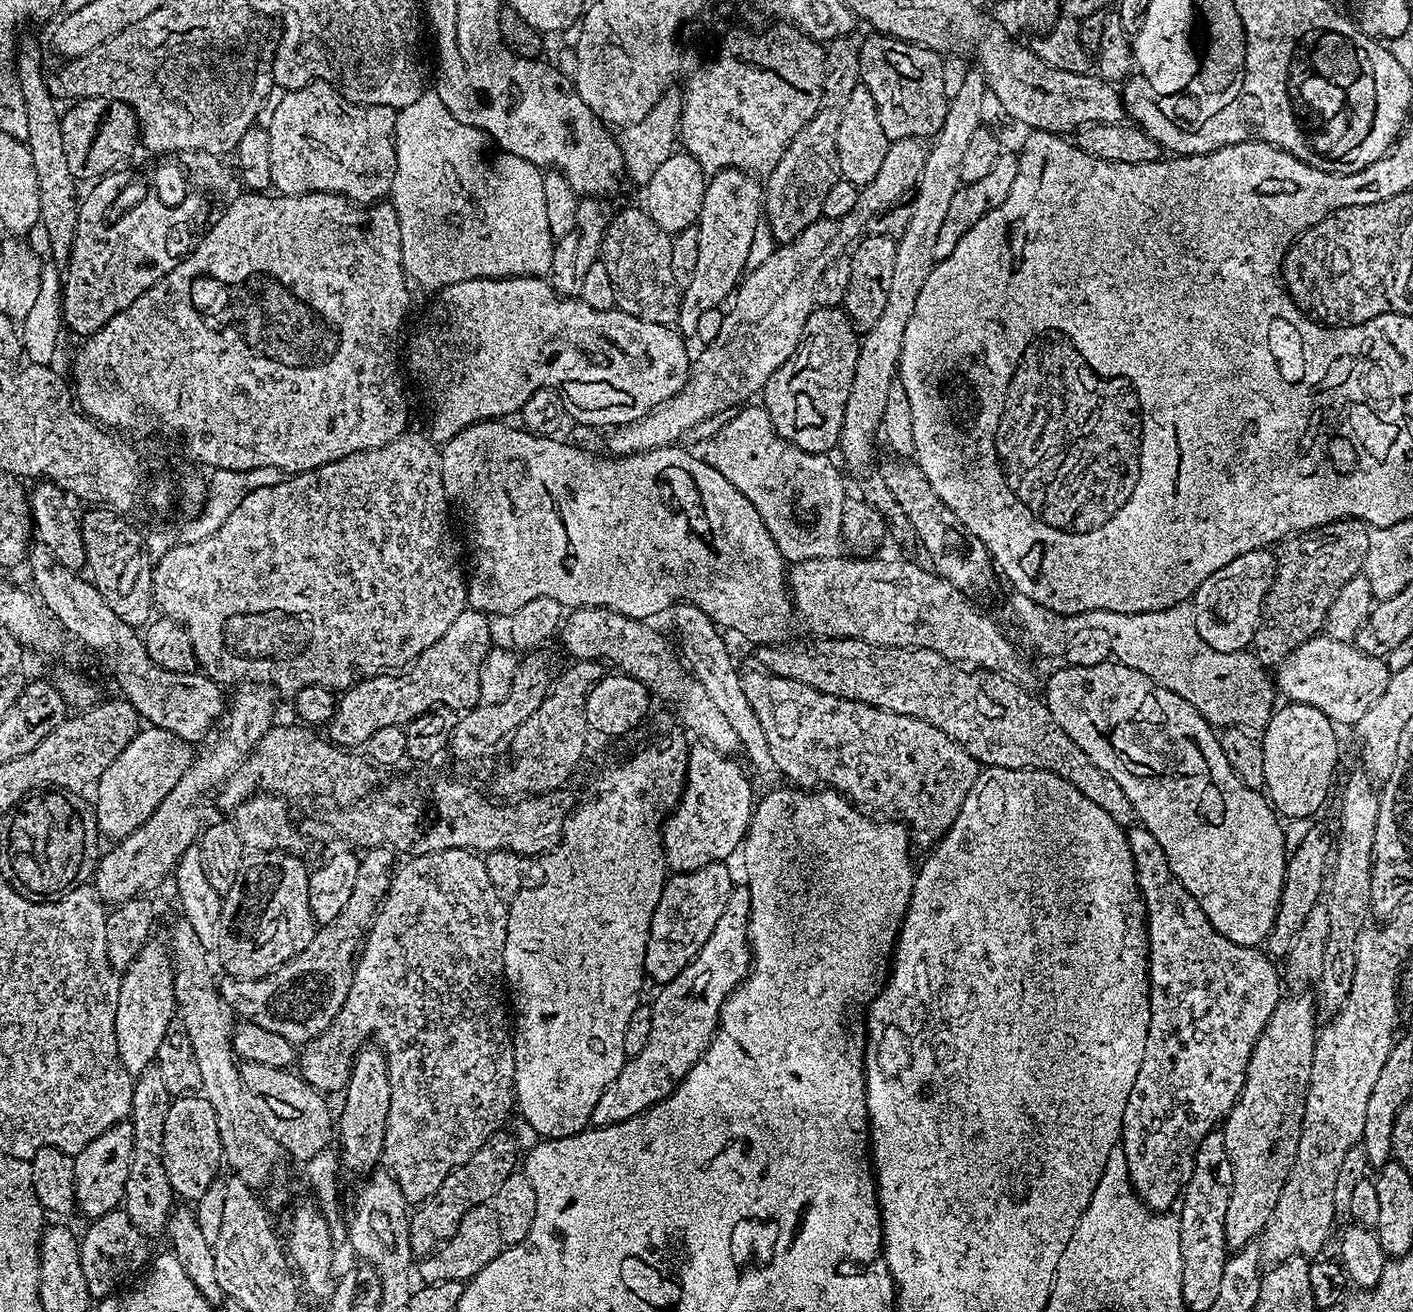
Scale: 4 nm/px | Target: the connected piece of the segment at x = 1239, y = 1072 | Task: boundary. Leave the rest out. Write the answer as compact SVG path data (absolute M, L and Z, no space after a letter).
M1133 826L1127 829L1128 845L1130 854L1134 858L1134 870L1136 871L1136 885L1140 891L1140 897L1144 899L1144 914L1148 918L1148 997L1150 998L1150 1030L1146 1034L1146 1050L1142 1054L1142 1062L1138 1070L1138 1078L1134 1078L1134 1090L1130 1090L1130 1098L1126 1101L1126 1110L1122 1114L1122 1130L1118 1146L1126 1156L1126 1170L1128 1171L1128 1181L1132 1184L1133 1191L1136 1192L1140 1203L1145 1209L1156 1214L1164 1214L1168 1208L1181 1199L1184 1185L1192 1176L1192 1161L1196 1154L1196 1149L1201 1139L1211 1132L1217 1131L1218 1126L1223 1125L1227 1120L1230 1110L1236 1104L1236 1100L1242 1094L1244 1083L1248 1077L1248 1063L1252 1060L1252 1053L1256 1050L1256 1045L1260 1042L1260 1037L1267 1030L1269 1022L1272 1020L1276 1007L1279 1006L1282 993L1282 972L1274 965L1273 957L1267 951L1259 947L1244 947L1236 945L1234 942L1223 937L1211 925L1210 919L1198 906L1198 902L1178 882L1174 870L1170 870L1166 850L1158 846L1158 838L1150 834L1143 826Z

